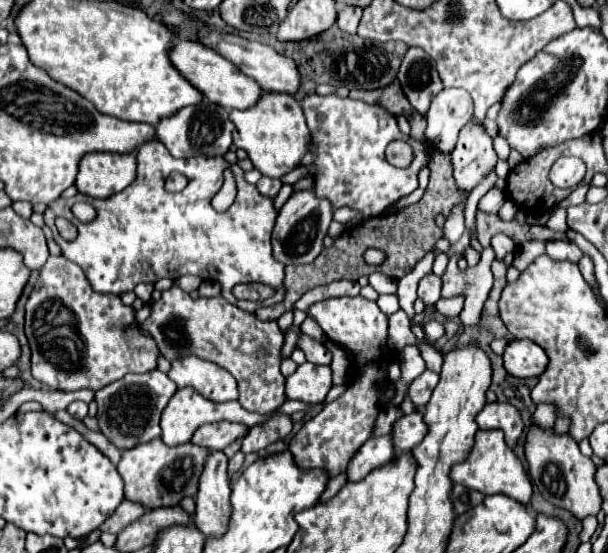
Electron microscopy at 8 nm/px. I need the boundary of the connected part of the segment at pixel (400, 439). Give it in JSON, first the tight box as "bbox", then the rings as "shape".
{"bbox":[393,410,427,452],"shape":[[[415,410],[415,412],[399,418],[393,426],[395,452],[413,450],[425,436],[427,436],[427,424],[423,420],[423,412]]]}

